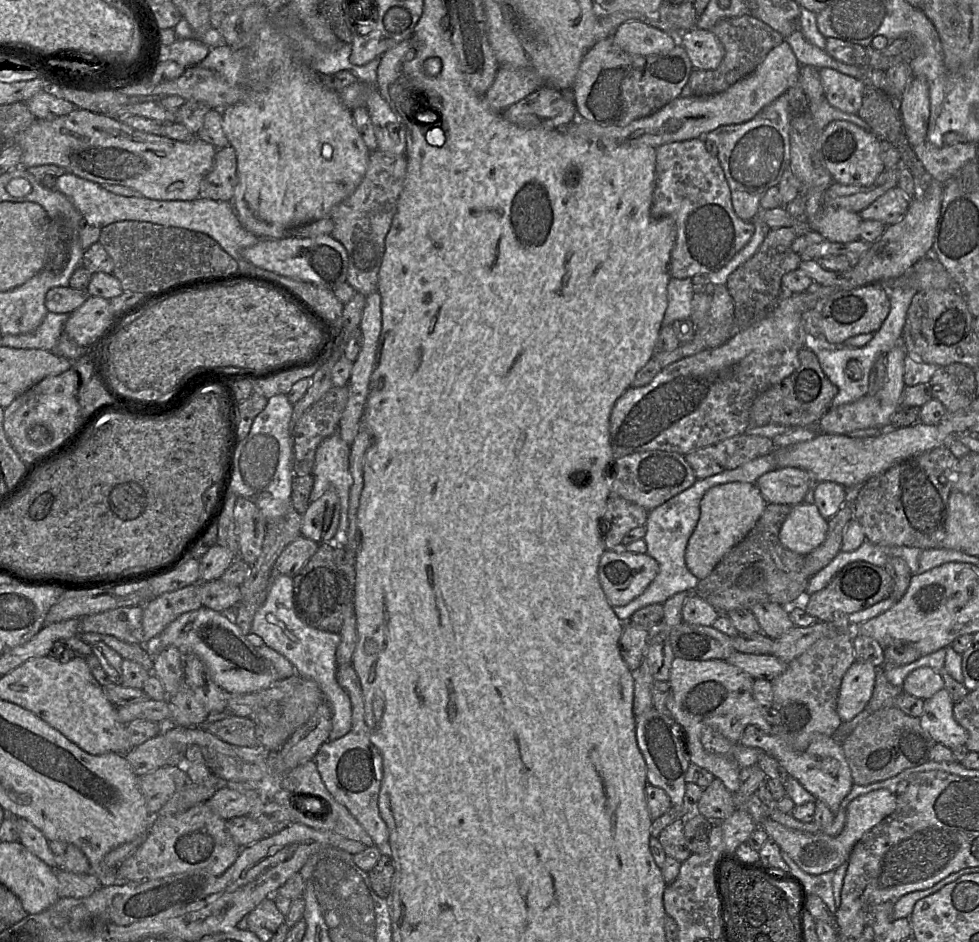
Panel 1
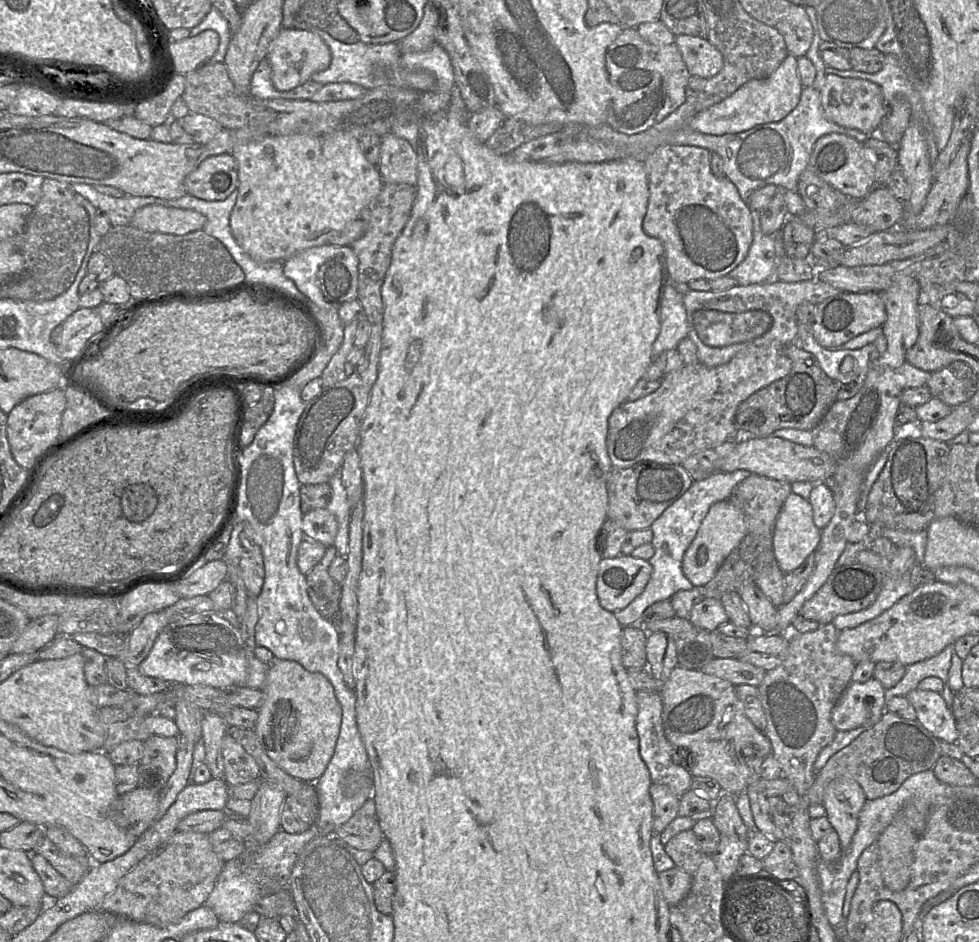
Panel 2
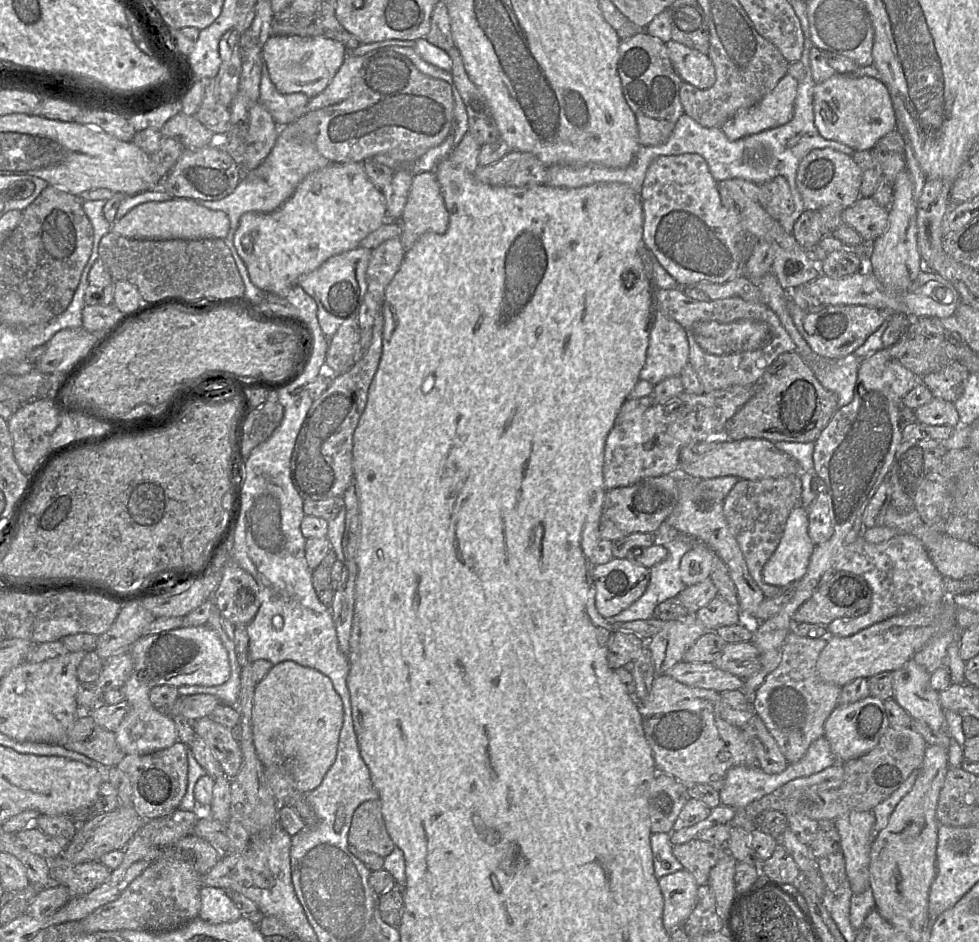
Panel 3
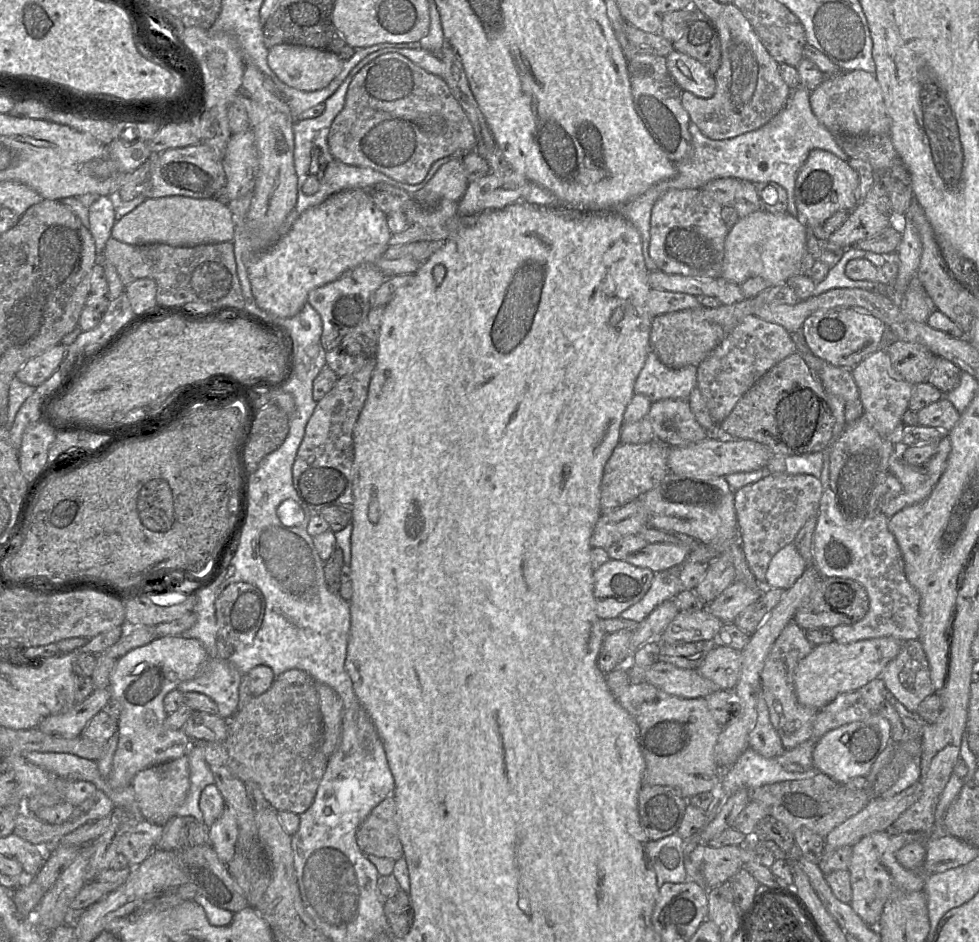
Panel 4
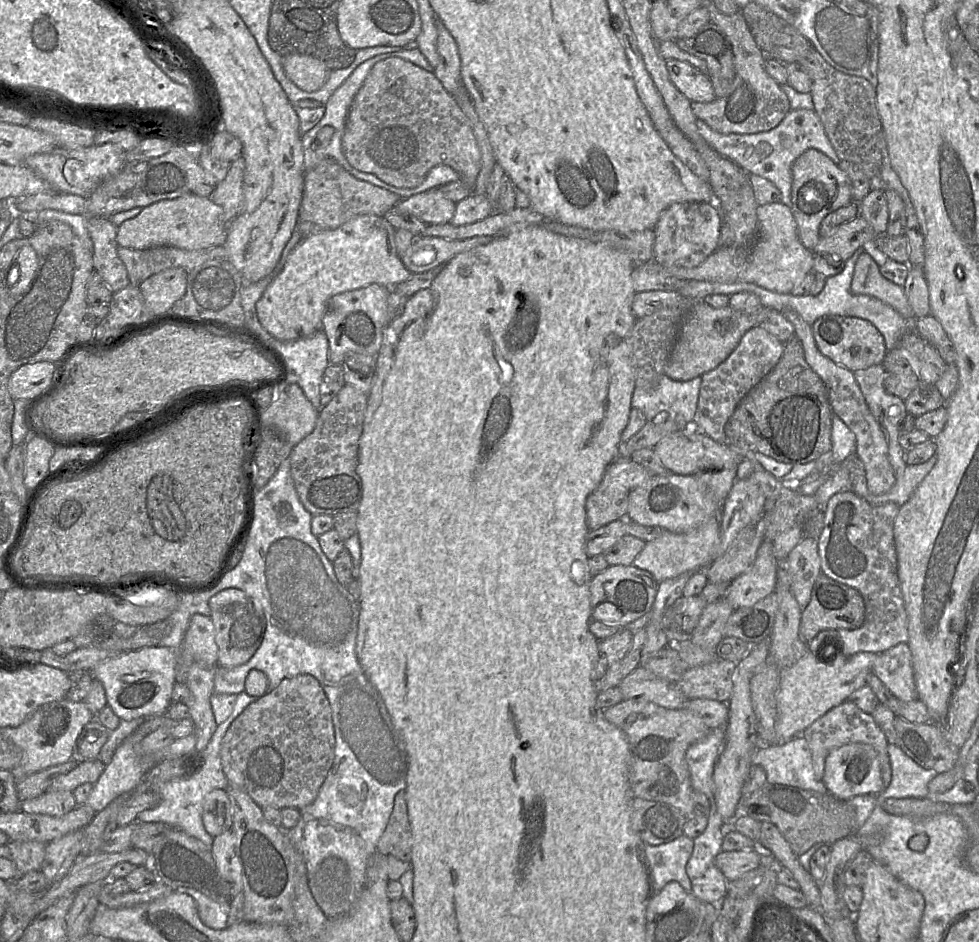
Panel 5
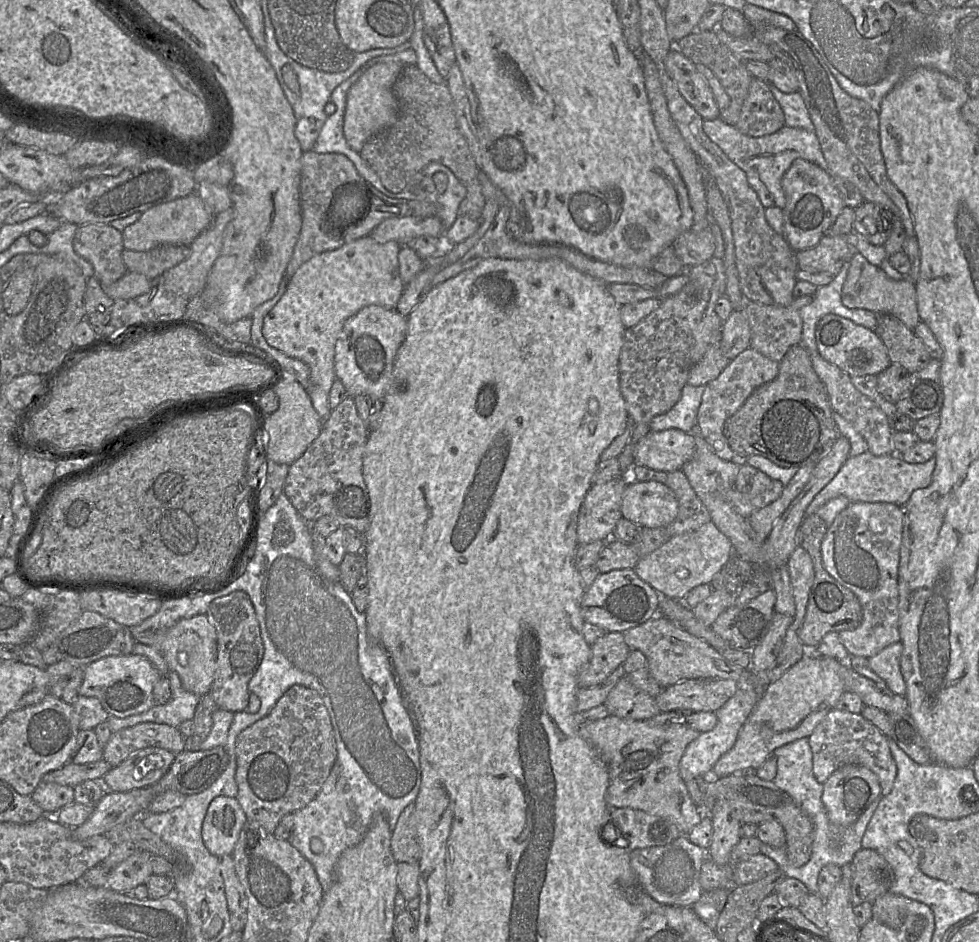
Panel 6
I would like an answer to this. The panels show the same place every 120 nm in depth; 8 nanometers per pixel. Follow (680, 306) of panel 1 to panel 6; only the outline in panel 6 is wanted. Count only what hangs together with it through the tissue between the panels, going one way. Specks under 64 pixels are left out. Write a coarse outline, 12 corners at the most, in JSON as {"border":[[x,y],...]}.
{"border":[[686,384],[679,401],[650,431],[692,433],[705,386]]}

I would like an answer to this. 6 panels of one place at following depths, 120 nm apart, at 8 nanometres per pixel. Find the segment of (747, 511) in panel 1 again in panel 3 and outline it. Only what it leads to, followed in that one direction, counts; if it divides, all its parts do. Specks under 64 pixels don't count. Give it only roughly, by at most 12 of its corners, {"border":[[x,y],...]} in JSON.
{"border":[[695,542],[680,563],[687,587],[711,578],[714,551]]}

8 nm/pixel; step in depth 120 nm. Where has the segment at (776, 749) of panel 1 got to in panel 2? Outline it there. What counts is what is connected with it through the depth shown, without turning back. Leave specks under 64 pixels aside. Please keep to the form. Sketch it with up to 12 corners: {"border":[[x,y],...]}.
{"border":[[851,777],[833,779],[823,807],[842,851],[866,800]]}

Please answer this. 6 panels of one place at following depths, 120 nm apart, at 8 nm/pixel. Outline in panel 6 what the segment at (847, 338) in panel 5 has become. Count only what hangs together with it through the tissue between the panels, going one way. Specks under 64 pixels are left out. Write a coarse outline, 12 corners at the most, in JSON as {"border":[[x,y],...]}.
{"border":[[836,314],[821,318],[819,354],[850,377],[892,363],[875,330]]}

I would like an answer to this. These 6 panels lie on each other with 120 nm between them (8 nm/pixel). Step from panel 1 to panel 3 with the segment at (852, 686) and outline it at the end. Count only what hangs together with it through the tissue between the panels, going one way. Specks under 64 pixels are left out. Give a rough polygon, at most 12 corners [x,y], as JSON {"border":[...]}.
{"border":[[870,695],[838,705],[824,725],[837,762],[875,748],[890,727]]}

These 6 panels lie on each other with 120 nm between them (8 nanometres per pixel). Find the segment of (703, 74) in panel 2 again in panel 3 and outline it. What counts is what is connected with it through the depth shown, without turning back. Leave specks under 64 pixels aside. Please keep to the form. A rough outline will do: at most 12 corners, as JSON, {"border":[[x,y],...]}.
{"border":[[674,40],[667,49],[685,83],[702,90],[714,85],[708,55]]}

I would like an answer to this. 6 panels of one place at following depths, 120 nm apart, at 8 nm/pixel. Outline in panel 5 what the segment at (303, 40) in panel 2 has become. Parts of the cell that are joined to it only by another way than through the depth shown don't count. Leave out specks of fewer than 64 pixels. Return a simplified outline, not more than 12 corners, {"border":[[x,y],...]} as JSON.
{"border":[[282,56],[287,77],[314,92],[330,70],[318,59]]}

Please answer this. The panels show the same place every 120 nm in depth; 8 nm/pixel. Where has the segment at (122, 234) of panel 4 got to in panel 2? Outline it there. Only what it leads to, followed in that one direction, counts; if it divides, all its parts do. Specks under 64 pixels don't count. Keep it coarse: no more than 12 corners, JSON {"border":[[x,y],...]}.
{"border":[[147,205],[130,226],[185,235],[203,230],[206,217],[189,209]]}

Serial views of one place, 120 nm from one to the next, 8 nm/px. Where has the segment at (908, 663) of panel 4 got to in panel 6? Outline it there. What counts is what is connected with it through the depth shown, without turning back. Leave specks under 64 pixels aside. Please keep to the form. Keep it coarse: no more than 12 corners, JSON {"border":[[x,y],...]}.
{"border":[[902,642],[869,658],[872,670],[894,693],[905,696]]}

